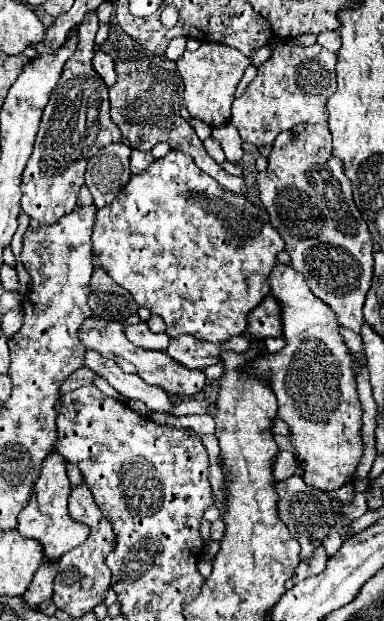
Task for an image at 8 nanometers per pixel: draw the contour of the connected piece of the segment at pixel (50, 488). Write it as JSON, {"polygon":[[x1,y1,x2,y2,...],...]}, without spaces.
{"polygon":[[53,453,49,459,45,459,45,463,41,467,41,475,35,483,33,495,31,495,27,507,19,513,19,527,17,527,21,537,35,539,43,545,45,561,57,561,65,551,69,551,69,549,81,545,81,541,85,541,87,533,83,533,83,525,73,521,67,511,69,491,71,491,71,483,65,473,65,459,61,459,57,453]]}

